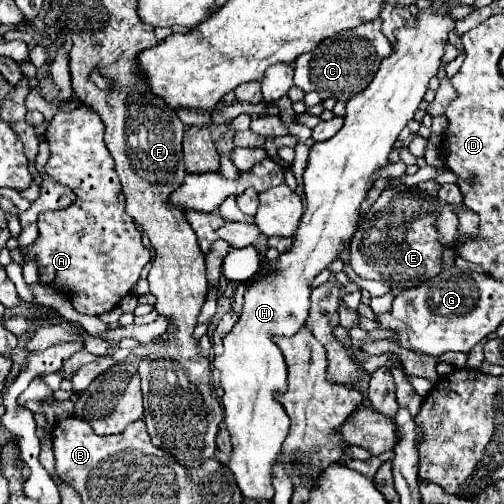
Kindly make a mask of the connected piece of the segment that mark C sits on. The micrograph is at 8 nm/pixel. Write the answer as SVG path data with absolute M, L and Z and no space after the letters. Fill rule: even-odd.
M380 19L374 23L362 23L354 29L340 31L338 35L324 39L314 51L300 55L300 59L294 63L294 85L304 93L316 91L322 101L330 97L336 101L346 101L352 99L352 95L364 91L364 87L368 87L372 81L372 75L376 75L380 63L392 53L392 45L380 27Z

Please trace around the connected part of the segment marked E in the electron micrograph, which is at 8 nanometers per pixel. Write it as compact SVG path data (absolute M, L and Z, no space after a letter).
M396 185L380 193L372 203L370 211L362 217L358 231L350 243L350 265L362 279L376 279L392 287L394 293L400 293L410 287L418 287L422 281L428 281L444 267L444 251L458 255L466 237L476 237L480 231L479 216L468 211L462 203L456 205L458 215L458 237L452 245L444 245L438 237L438 217L440 217L438 197L420 191L418 187Z

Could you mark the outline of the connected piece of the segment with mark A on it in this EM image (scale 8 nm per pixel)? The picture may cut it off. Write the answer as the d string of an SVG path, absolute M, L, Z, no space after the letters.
M82 105L82 107L76 107L76 109L72 109L72 111L58 111L58 113L52 117L52 121L50 121L50 125L48 125L48 129L46 129L46 141L48 141L48 145L50 145L50 159L48 159L48 163L44 165L46 173L48 173L54 181L58 181L58 183L66 185L68 189L72 189L74 195L76 195L76 199L74 199L74 203L72 203L70 207L66 207L66 209L60 209L60 211L44 211L44 213L38 215L38 231L40 231L40 233L38 233L36 243L28 247L28 257L32 257L32 259L38 261L38 265L40 265L40 269L38 269L40 281L42 281L42 283L48 283L48 285L52 285L56 291L68 295L70 301L72 301L72 305L74 305L74 309L76 309L78 313L84 313L84 315L100 315L100 313L104 313L104 311L114 309L114 307L118 305L118 301L120 301L124 295L128 295L128 293L132 291L132 287L136 285L136 281L138 281L138 277L140 277L142 267L150 261L150 251L142 245L142 233L140 233L140 229L136 227L136 223L132 221L132 217L128 217L128 213L126 213L126 209L124 209L124 195L122 195L122 187L120 187L120 181L118 181L116 171L114 171L114 159L112 159L112 155L110 155L110 151L106 149L106 143L104 143L104 123L102 123L100 117L96 115L96 111L92 111L92 109L84 107L84 105Z

